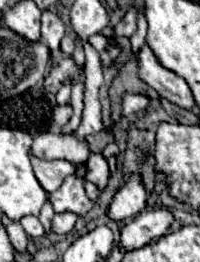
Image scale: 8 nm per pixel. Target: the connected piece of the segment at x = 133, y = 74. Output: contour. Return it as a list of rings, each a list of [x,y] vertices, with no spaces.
[[[132,59],[132,61],[124,63],[122,69],[120,69],[120,75],[114,79],[114,83],[110,87],[112,113],[114,113],[114,115],[110,115],[112,125],[122,117],[120,115],[122,113],[122,95],[124,93],[140,93],[140,95],[146,95],[146,89],[148,89],[148,85],[142,79],[138,79],[138,65],[136,65],[136,61]]]

